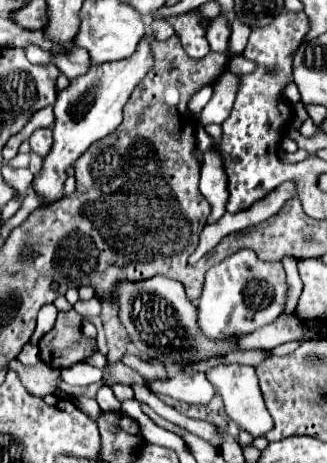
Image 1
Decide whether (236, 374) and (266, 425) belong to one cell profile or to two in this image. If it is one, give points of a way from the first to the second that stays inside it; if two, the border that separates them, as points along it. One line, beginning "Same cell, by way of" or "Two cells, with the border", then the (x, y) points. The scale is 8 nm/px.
Same cell, by way of (253, 400)

